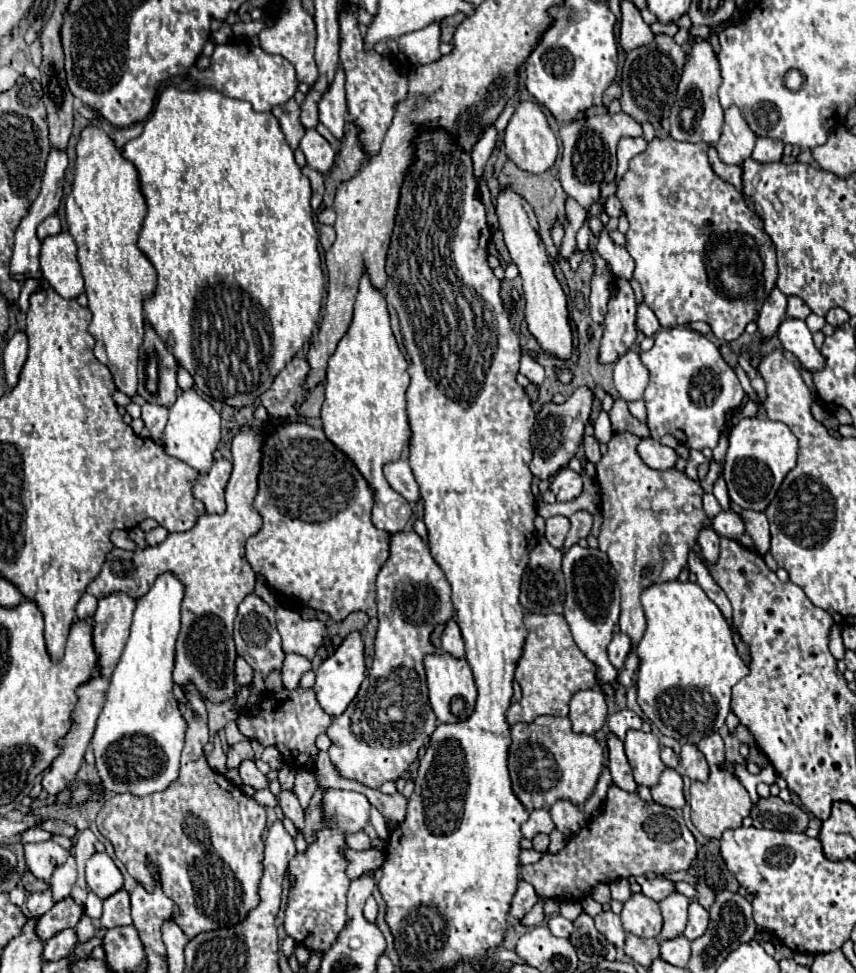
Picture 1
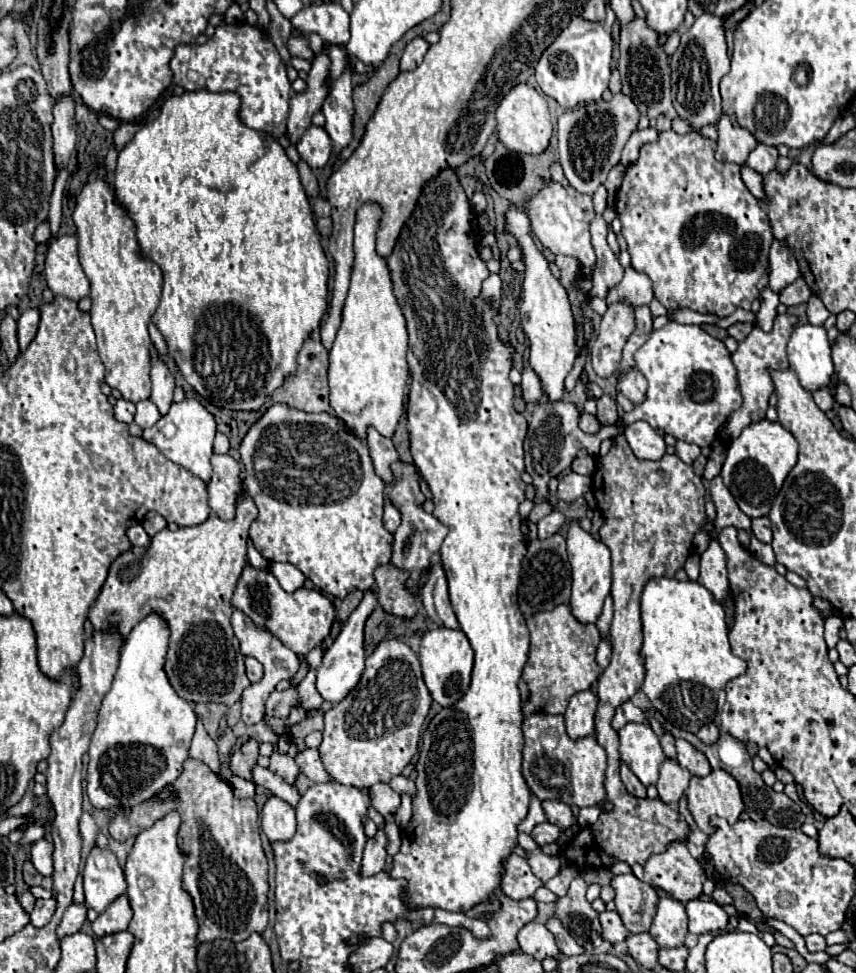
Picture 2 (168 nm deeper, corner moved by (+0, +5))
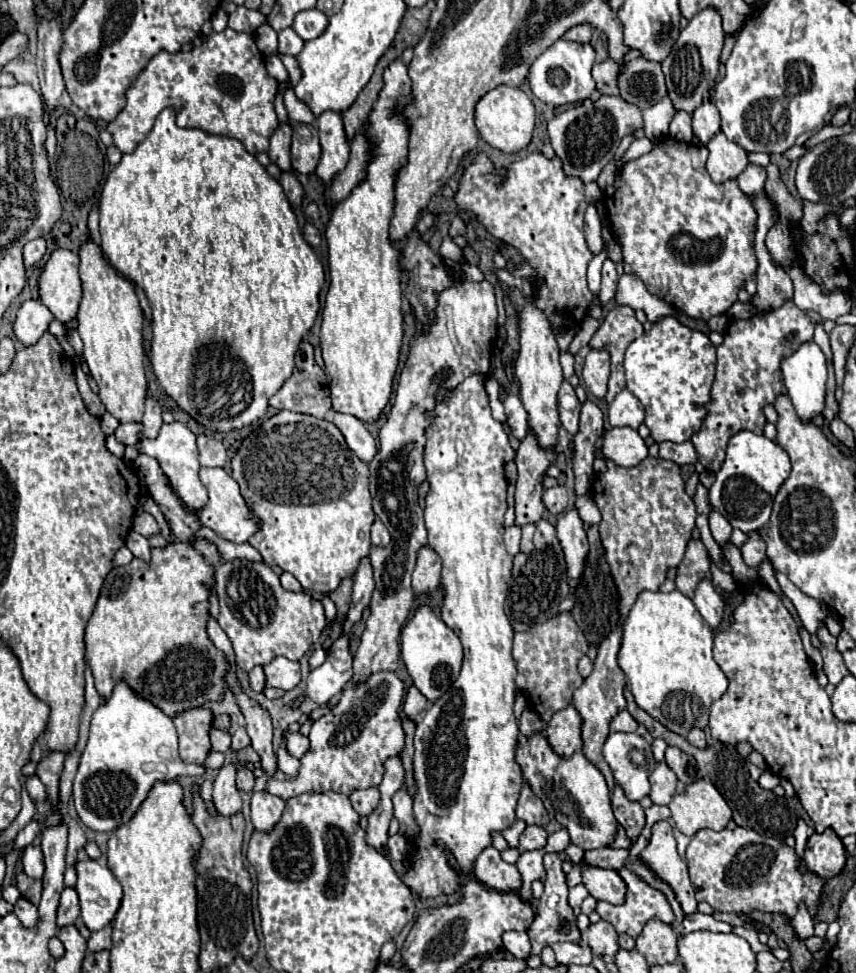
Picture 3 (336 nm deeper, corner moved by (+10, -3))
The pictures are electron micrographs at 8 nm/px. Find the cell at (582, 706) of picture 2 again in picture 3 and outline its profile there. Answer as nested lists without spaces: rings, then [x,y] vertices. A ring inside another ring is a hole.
[[[569,704],[567,708],[559,710],[551,722],[545,728],[545,736],[551,744],[551,748],[563,756],[569,758],[573,752],[581,750],[583,740],[581,740],[581,726],[583,726],[583,718],[577,712],[577,708],[573,704]]]

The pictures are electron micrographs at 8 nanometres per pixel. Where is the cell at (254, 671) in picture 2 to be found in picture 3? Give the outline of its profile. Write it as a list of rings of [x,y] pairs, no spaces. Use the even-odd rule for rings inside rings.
[[[255,666],[249,672],[249,684],[251,684],[251,690],[263,692],[263,688],[265,688],[265,674],[263,674],[263,668],[261,666]]]

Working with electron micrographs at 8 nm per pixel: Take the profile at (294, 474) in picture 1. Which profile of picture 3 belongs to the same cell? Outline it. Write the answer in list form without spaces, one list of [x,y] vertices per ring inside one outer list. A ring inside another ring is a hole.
[[[289,410],[277,412],[243,440],[231,460],[231,474],[251,514],[259,520],[259,530],[249,538],[249,544],[263,556],[265,564],[291,572],[305,590],[319,594],[333,592],[343,578],[355,576],[361,558],[371,550],[369,528],[375,512],[371,510],[367,464],[347,448],[333,422]]]

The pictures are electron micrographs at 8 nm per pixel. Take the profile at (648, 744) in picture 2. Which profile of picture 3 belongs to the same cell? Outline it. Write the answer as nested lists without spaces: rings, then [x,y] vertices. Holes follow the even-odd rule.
[[[611,732],[603,746],[603,756],[629,800],[641,800],[649,794],[649,774],[655,758],[651,746],[639,734]]]

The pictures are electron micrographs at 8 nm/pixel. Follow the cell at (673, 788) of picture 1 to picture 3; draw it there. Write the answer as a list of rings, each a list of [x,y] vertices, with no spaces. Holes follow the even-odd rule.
[[[665,762],[655,766],[655,770],[649,776],[649,782],[651,782],[649,798],[653,800],[653,804],[669,804],[673,800],[673,794],[677,790],[677,776]]]

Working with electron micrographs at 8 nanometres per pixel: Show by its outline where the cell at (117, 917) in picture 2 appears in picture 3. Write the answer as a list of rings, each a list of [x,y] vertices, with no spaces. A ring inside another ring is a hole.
[[[107,924],[105,928],[91,932],[91,938],[87,940],[87,950],[89,952],[99,952],[99,950],[109,950],[111,948],[111,924]]]

